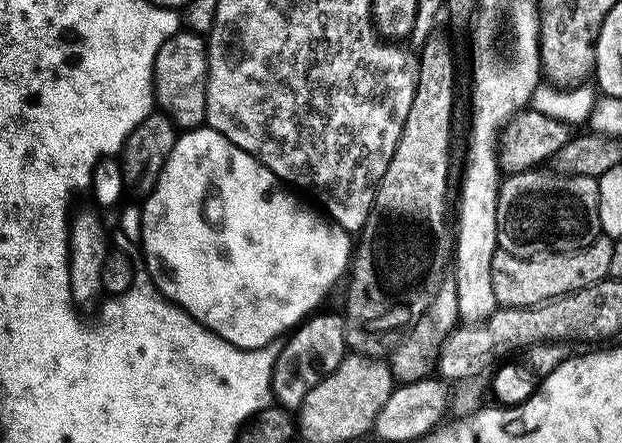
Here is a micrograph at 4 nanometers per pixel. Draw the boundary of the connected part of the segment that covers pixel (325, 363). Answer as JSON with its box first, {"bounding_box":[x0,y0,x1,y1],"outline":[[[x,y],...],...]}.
{"bounding_box":[271,313,348,411],"outline":[[[338,313],[318,314],[308,317],[286,339],[288,342],[284,341],[279,347],[279,355],[271,373],[271,392],[274,401],[282,409],[298,411],[305,396],[309,396],[309,392],[320,380],[335,371],[337,364],[341,364],[341,360],[348,353],[344,319]]]}

